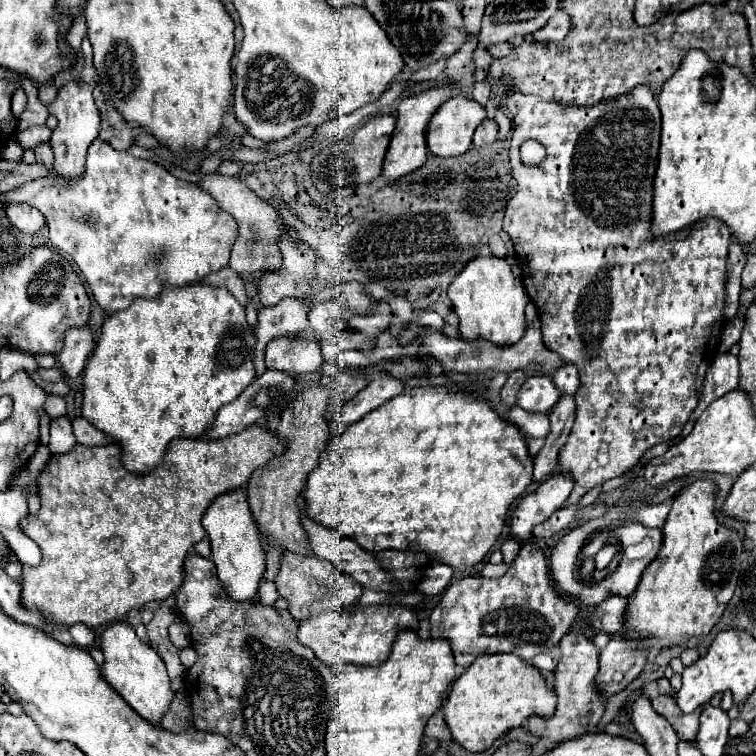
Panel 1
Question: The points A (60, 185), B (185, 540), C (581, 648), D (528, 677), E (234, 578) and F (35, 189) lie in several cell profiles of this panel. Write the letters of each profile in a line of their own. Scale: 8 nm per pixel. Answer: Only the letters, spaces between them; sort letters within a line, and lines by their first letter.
A F
B
C
D
E

